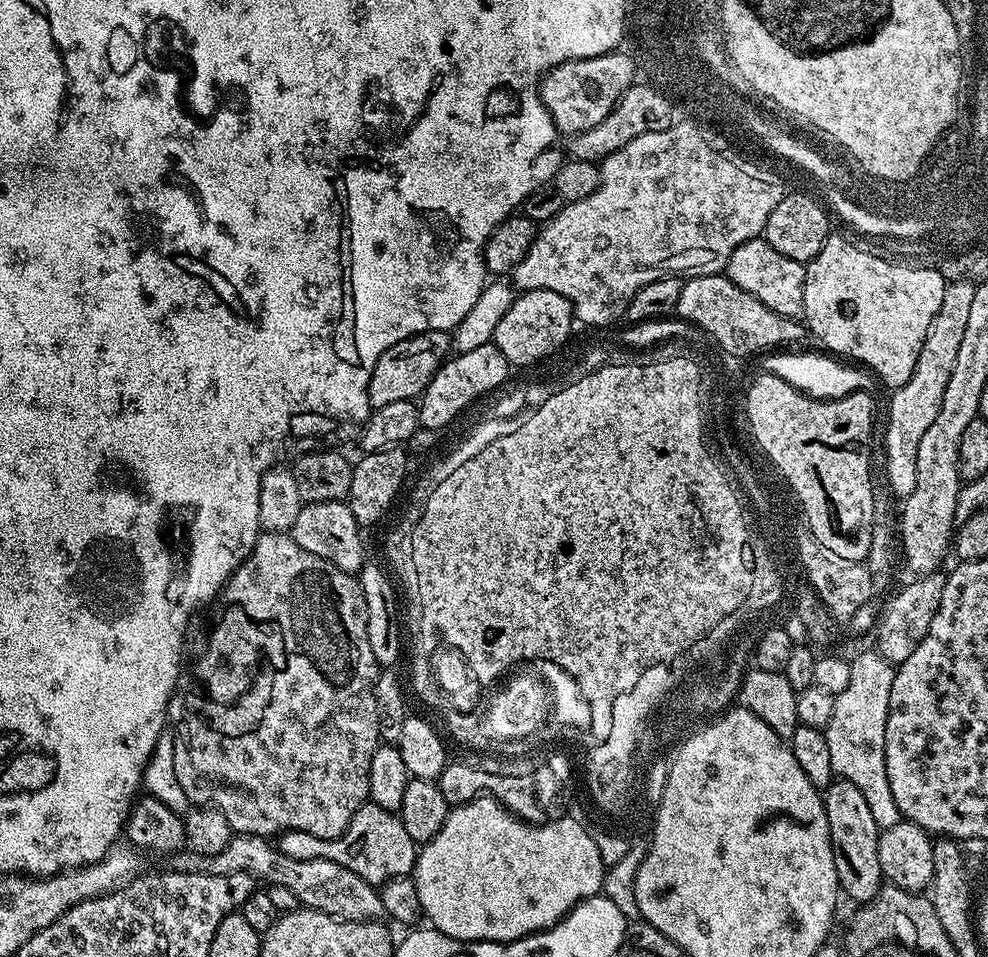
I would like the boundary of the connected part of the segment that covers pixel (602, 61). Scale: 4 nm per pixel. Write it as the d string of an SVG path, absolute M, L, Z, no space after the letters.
M624 50L603 52L601 56L591 56L585 60L568 60L565 64L559 64L556 68L544 73L538 84L540 103L545 111L549 113L552 121L556 123L557 133L575 134L585 132L594 126L598 126L598 122L602 122L614 110L614 106L620 101L624 91L636 79L636 64L624 53Z

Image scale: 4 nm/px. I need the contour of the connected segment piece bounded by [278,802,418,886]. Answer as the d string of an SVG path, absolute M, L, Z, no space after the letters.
M365 802L348 823L346 831L333 840L323 840L305 832L281 832L278 849L290 858L338 862L338 866L346 866L373 886L381 886L388 880L400 877L411 877L418 855L418 845L410 838L410 834L406 834L406 826L399 815L382 810L382 806L371 802Z

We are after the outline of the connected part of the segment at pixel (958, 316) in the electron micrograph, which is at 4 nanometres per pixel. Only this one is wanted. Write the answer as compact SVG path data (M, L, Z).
M953 281L945 287L942 306L930 322L930 330L926 334L926 342L922 342L922 350L918 354L914 374L910 374L908 381L891 393L892 401L888 404L888 429L884 432L884 456L888 459L888 484L892 487L893 494L900 496L899 498L907 498L916 485L918 442L922 442L922 434L926 434L934 418L938 418L938 410L942 406L942 394L946 394L946 382L950 382L950 370L954 370L954 362L958 358L958 346L962 346L962 334L966 334L971 299L972 293L968 285Z

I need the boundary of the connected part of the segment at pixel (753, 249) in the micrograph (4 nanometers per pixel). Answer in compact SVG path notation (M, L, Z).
M763 238L748 240L729 254L726 261L726 275L742 290L746 290L758 302L780 316L800 318L804 314L804 270L805 265L778 254Z

